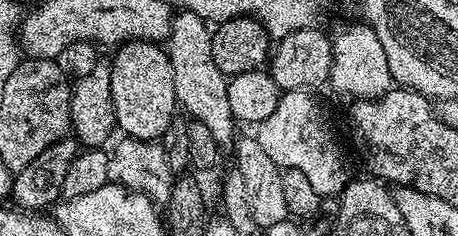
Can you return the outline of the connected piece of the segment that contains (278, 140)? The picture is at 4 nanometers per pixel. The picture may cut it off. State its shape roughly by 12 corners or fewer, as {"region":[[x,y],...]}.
{"region":[[308,90],[284,92],[254,139],[321,198],[349,183],[344,156]]}

